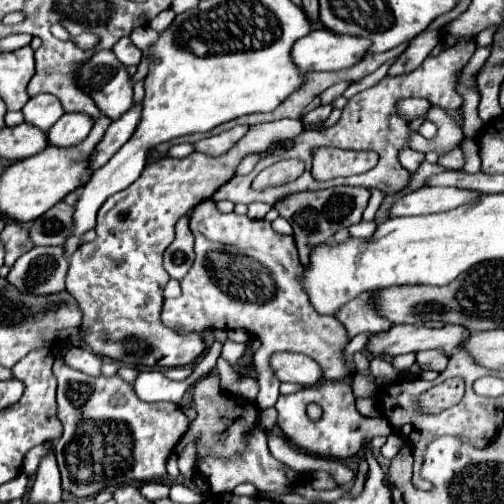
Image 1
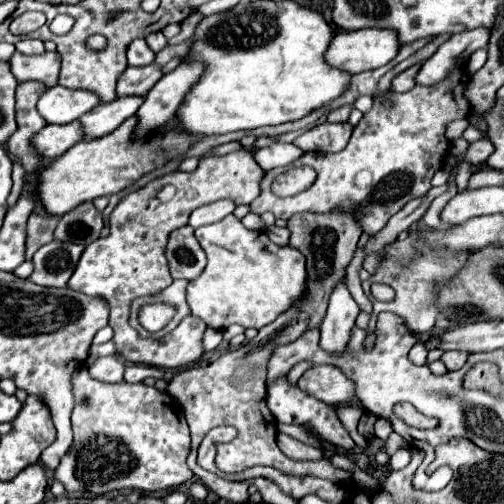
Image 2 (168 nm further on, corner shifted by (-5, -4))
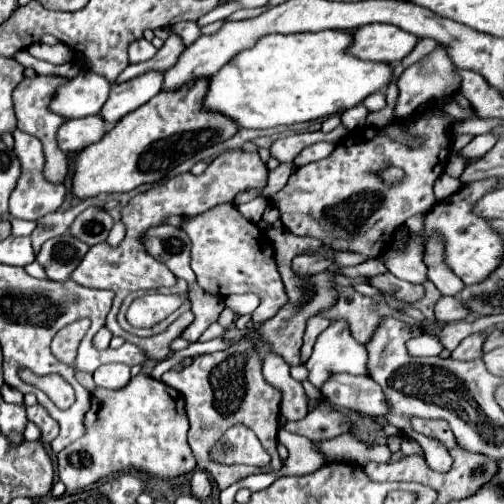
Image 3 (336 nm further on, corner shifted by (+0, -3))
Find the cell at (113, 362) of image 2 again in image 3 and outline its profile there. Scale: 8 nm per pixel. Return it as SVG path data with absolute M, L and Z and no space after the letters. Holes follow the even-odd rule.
M102 365L100 369L94 371L94 381L98 387L106 387L106 389L122 389L128 385L128 381L132 379L130 375L130 367L128 365Z

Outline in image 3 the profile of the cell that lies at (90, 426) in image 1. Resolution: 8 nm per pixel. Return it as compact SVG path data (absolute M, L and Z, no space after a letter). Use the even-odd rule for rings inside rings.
M144 373L136 375L124 389L96 389L96 393L92 393L96 405L92 405L92 409L86 413L86 435L58 453L58 479L66 485L66 491L82 489L128 467L134 467L158 479L174 479L182 473L192 471L196 467L196 459L186 441L188 419L184 411L184 399L182 395L174 399L170 393L178 391Z

